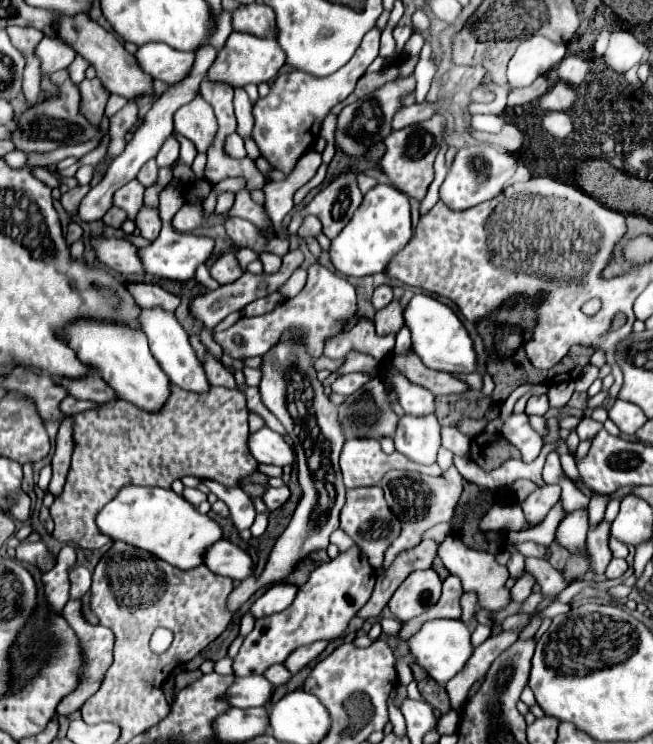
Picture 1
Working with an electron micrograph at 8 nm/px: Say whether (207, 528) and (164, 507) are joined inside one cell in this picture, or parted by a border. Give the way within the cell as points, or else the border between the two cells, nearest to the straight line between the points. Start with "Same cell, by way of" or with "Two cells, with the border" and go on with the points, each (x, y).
Same cell, by way of (186, 514)

